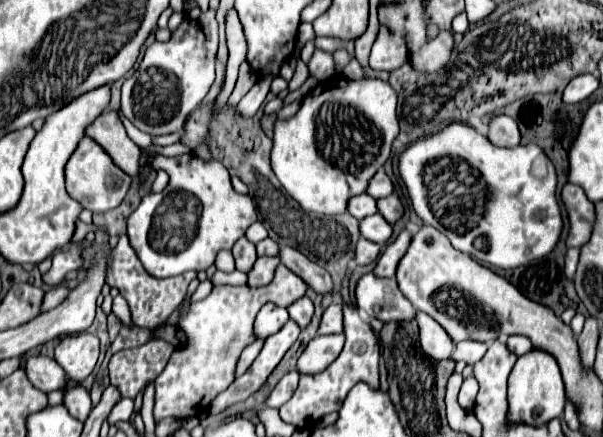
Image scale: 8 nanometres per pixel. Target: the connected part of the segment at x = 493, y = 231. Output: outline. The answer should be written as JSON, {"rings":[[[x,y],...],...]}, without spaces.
{"rings":[[[455,122],[411,144],[399,158],[399,174],[417,216],[481,264],[519,268],[549,254],[561,238],[557,170],[535,144],[497,148],[475,128]]]}

